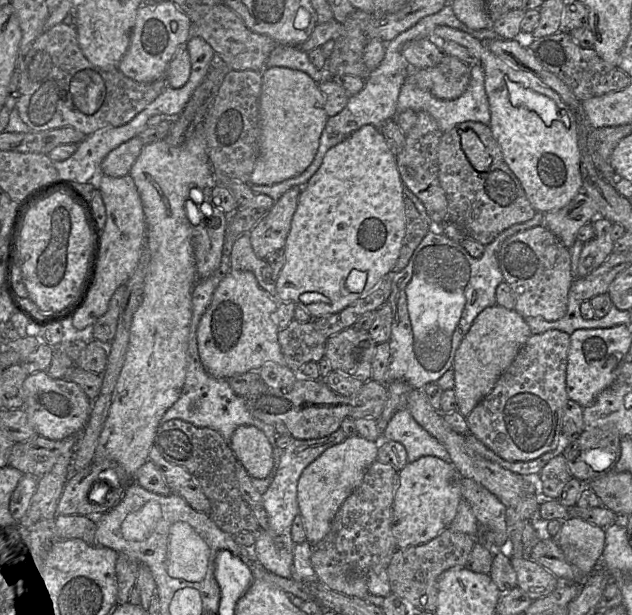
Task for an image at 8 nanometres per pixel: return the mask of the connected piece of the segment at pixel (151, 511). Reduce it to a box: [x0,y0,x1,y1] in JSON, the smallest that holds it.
[122,501,161,541]

